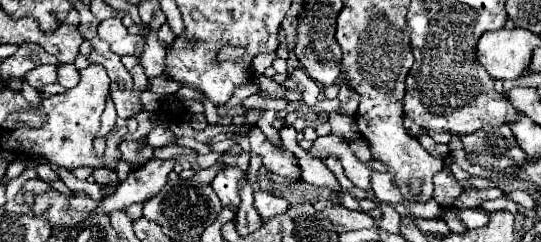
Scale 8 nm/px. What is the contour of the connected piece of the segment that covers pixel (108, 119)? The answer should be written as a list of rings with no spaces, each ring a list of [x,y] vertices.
[[[108,95],[106,100],[106,108],[101,116],[100,129],[95,135],[95,138],[100,138],[106,136],[114,128],[117,119],[117,113],[115,109],[114,102],[111,100],[110,95]]]

